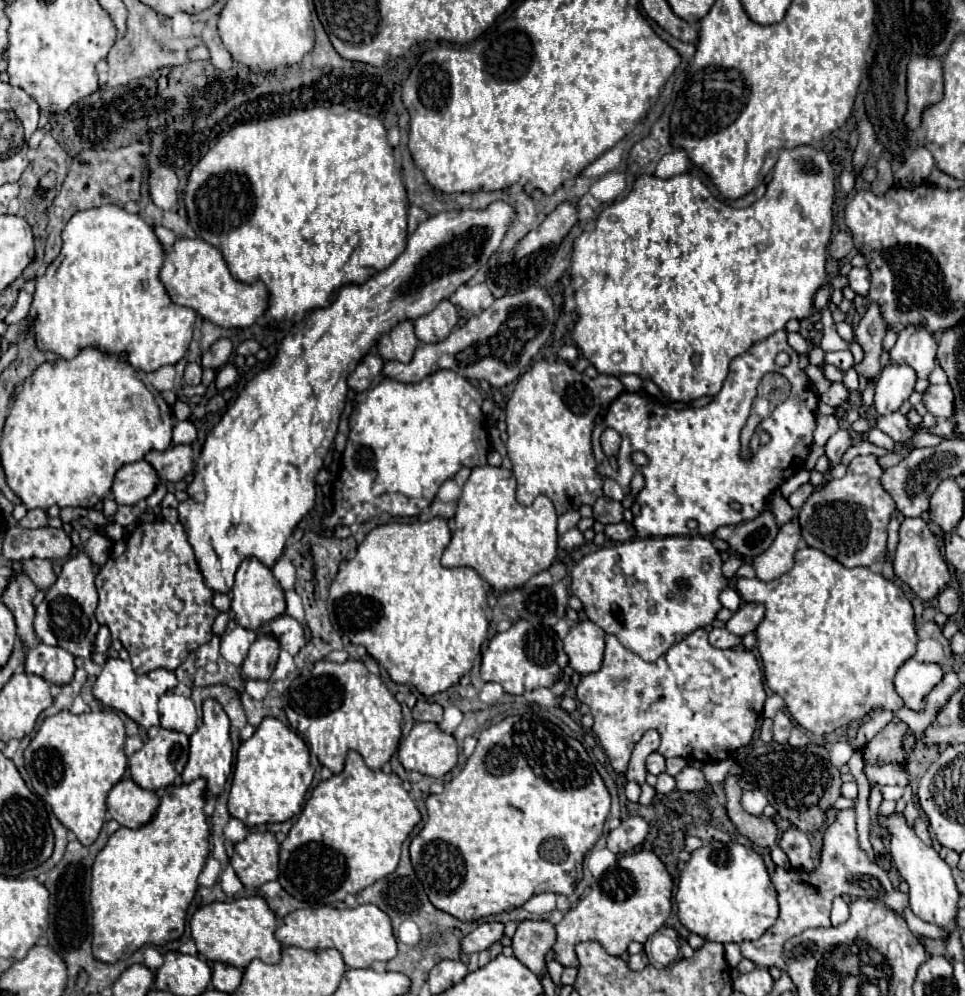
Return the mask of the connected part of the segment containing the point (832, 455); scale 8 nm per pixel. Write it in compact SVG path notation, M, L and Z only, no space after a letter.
M839 429L839 431L827 441L827 445L825 445L825 455L827 455L827 459L829 459L829 469L823 473L825 483L831 479L831 469L833 469L833 465L839 465L839 463L841 463L841 455L849 449L849 445L851 445L851 439L849 439L849 433L847 433L845 429Z

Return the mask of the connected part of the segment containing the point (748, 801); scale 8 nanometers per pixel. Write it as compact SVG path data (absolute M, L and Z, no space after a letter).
M753 789L753 791L745 791L745 793L743 793L741 803L743 803L743 807L745 807L751 815L761 815L761 813L763 813L763 807L767 805L767 799L765 799L765 795L763 795L759 789Z

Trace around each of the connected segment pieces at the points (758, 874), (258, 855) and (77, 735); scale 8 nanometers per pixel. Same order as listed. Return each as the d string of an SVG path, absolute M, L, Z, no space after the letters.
M715 841L695 849L681 871L675 901L681 923L705 941L717 943L759 939L779 917L777 891L761 855L739 843Z
M251 831L243 841L235 843L235 851L231 855L231 865L245 887L259 889L263 883L277 879L279 873L279 843L269 831Z
M61 711L43 721L25 749L25 769L33 791L51 805L55 817L75 833L83 845L95 843L107 813L107 793L125 773L125 727L115 711L73 715Z

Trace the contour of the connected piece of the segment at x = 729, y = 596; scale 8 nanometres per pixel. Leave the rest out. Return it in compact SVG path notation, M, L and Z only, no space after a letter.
M727 587L723 593L721 593L721 605L729 611L735 611L739 605L741 605L741 597L737 591L733 591L731 587Z

